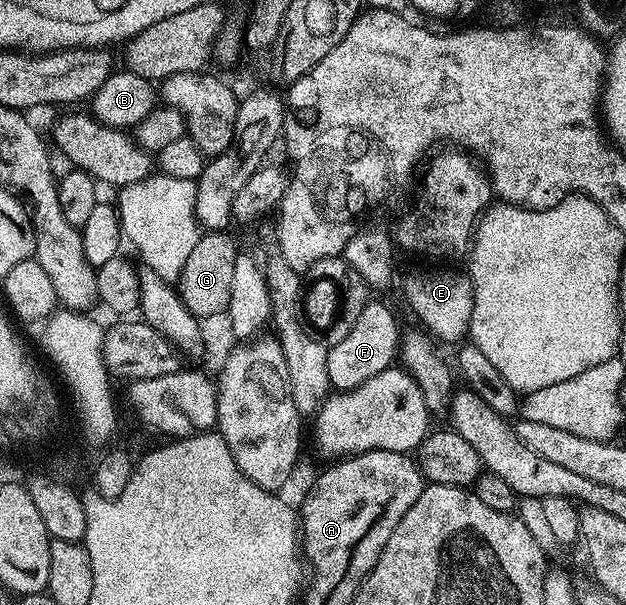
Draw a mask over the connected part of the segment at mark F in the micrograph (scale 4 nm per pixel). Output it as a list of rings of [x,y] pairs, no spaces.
[[[372,299],[360,311],[352,331],[348,336],[328,348],[328,379],[335,390],[355,389],[360,387],[372,375],[380,375],[380,371],[391,368],[400,353],[400,328],[394,313],[378,299]]]

